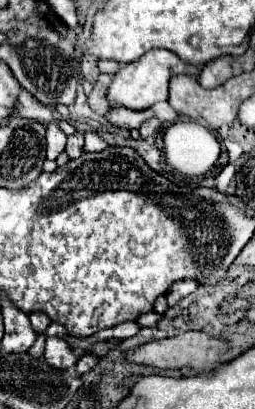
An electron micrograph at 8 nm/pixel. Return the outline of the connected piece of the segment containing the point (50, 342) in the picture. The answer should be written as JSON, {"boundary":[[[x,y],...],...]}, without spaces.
{"boundary":[[[50,337],[45,342],[44,359],[56,369],[68,369],[76,363],[78,353],[74,353],[60,337]]]}

